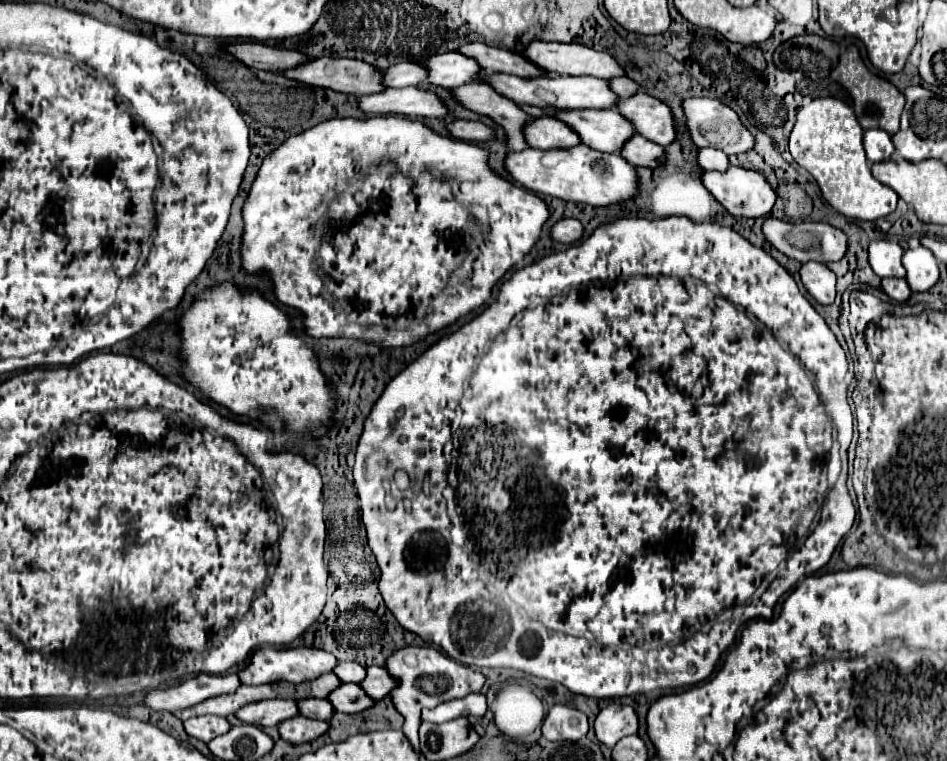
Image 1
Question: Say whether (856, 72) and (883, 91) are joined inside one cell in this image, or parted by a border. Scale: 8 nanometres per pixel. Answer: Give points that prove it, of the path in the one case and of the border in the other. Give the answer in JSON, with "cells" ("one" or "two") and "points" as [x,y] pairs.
{"cells":"one","points":[[870,80]]}

